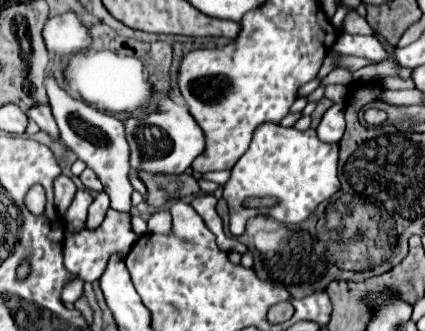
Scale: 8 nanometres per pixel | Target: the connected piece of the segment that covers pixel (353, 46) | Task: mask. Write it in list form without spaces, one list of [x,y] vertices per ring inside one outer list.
[[[342,34],[340,40],[336,40],[334,50],[340,54],[352,54],[352,56],[362,56],[372,62],[382,62],[390,58],[390,54],[384,50],[384,46],[374,38],[374,36],[352,36],[352,34]]]

